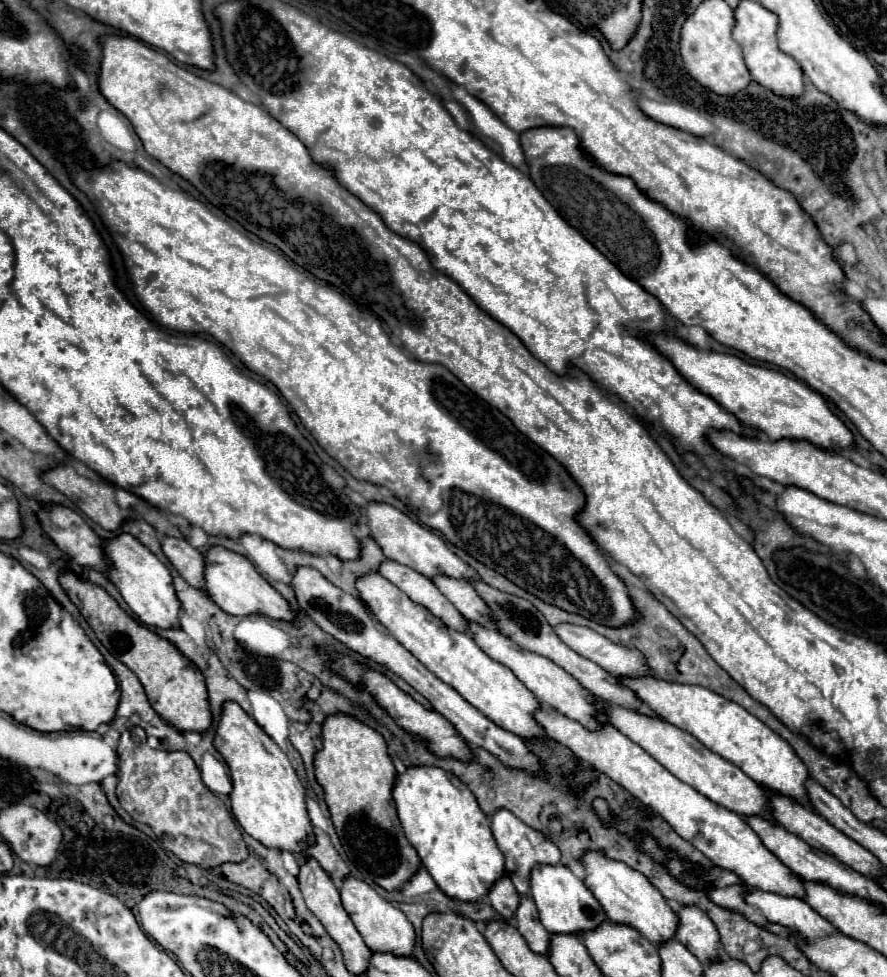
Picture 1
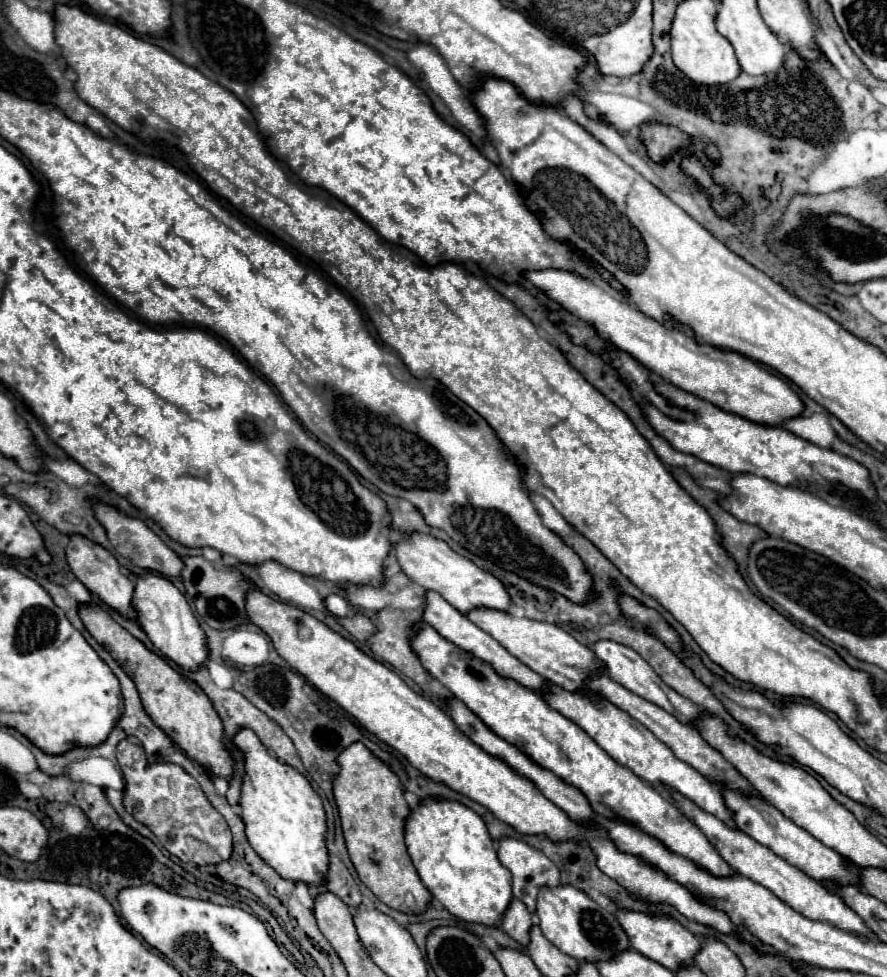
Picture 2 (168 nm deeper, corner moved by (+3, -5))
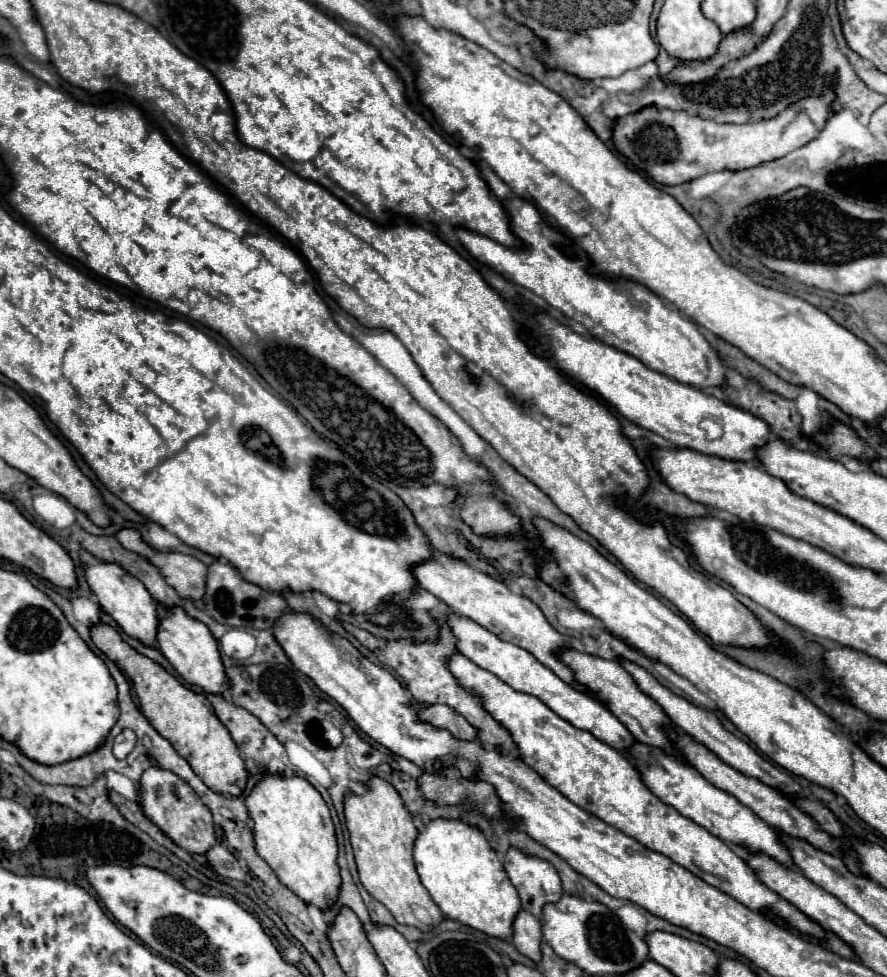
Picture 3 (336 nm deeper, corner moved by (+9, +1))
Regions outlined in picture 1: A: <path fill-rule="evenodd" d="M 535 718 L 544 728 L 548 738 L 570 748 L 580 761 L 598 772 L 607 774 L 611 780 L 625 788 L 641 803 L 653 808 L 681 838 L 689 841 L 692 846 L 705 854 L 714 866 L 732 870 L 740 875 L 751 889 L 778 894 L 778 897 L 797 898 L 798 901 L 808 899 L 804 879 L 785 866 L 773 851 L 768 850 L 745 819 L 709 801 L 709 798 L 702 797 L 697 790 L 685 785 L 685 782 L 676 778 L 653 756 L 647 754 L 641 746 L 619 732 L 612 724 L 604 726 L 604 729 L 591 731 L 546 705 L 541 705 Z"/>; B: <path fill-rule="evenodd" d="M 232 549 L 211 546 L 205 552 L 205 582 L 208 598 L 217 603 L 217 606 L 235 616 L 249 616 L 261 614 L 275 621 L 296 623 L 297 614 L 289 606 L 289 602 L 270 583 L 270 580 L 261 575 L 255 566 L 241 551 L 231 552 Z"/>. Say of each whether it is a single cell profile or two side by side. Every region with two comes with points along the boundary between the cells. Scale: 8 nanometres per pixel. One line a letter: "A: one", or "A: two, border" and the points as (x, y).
A: one
B: one

